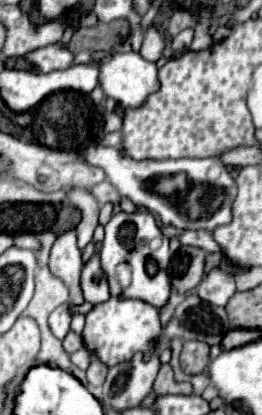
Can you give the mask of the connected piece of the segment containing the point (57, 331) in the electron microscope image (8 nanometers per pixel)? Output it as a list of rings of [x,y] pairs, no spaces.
[[[60,304],[52,314],[50,314],[50,330],[56,338],[64,338],[70,332],[70,304]]]

